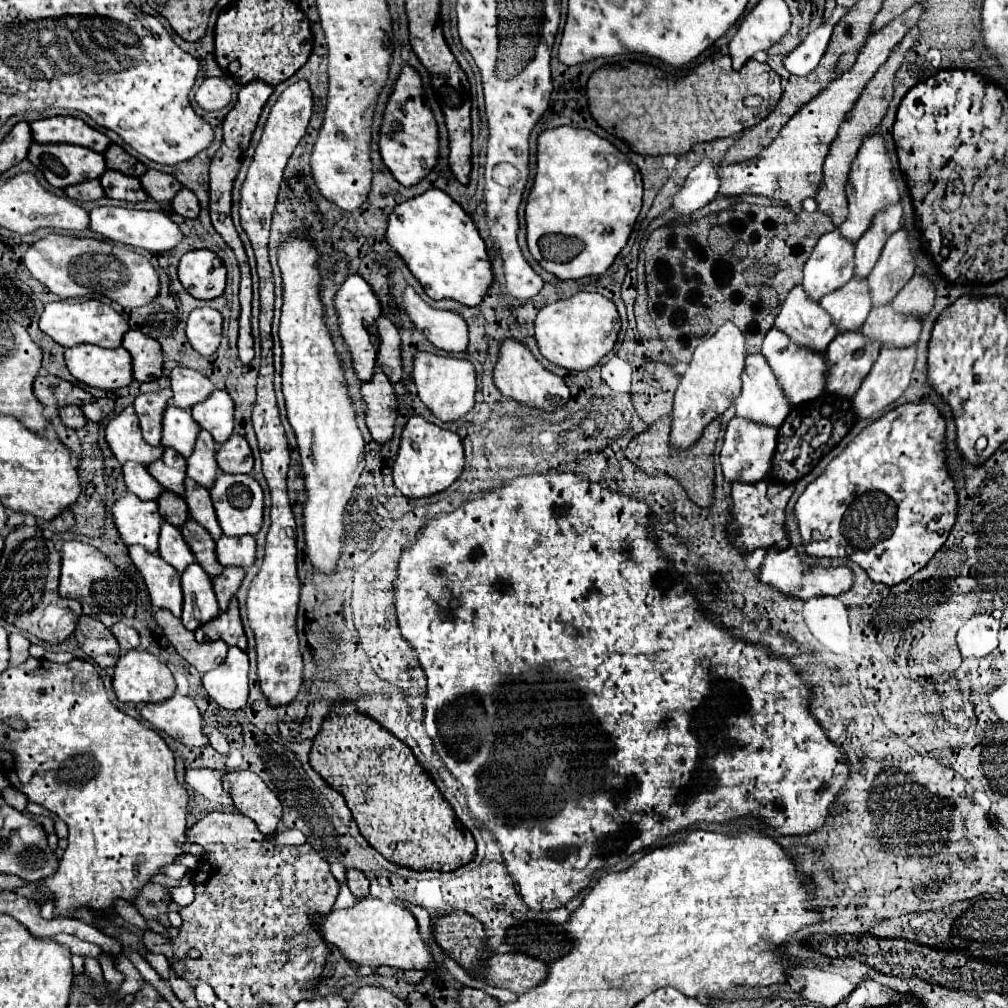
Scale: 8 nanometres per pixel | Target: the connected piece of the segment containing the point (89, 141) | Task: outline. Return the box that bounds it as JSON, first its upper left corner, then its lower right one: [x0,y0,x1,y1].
[30,116,110,152]

